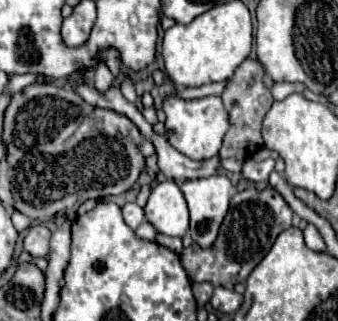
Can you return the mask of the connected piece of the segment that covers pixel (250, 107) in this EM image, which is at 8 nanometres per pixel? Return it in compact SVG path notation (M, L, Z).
M246 59L236 69L234 77L230 79L228 87L222 93L222 101L224 101L224 107L226 107L226 113L228 113L228 121L230 121L230 129L228 129L228 133L224 137L224 145L220 149L222 159L228 159L228 157L248 159L262 147L262 135L260 135L262 119L274 103L268 87L262 85L262 75L264 75L262 65L258 61Z

